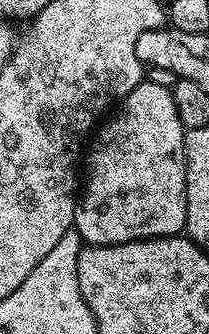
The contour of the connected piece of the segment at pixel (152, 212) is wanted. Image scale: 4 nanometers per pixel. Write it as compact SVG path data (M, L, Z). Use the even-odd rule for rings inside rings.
M144 80L139 86L132 88L132 92L128 92L125 98L121 99L117 109L97 127L93 138L88 146L88 154L90 150L90 171L87 174L85 171L84 189L74 207L73 229L78 231L83 243L86 246L111 246L112 244L144 240L145 238L172 238L181 235L186 228L186 130L180 124L180 116L176 112L176 100L172 100L170 87Z

